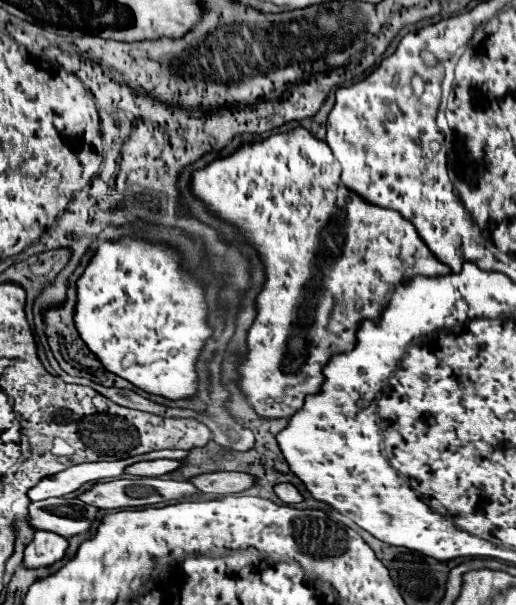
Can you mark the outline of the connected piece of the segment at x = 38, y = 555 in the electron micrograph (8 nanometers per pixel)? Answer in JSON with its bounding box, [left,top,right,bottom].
[22,532,68,570]

